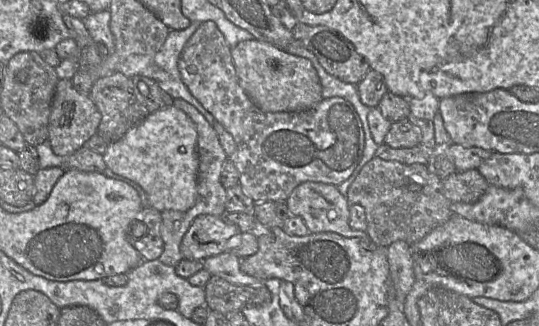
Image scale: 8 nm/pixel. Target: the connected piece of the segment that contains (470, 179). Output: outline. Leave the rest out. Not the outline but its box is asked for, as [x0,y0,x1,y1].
[442,169,489,203]

